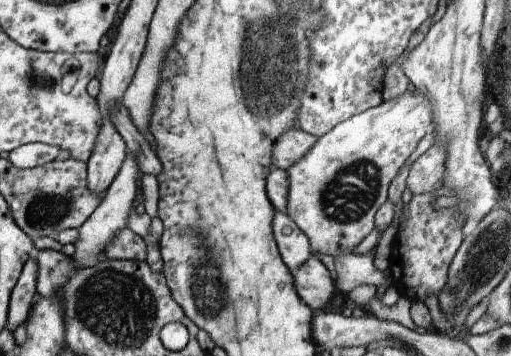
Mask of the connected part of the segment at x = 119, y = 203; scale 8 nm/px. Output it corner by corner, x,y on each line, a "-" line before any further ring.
127,152
125,161
122,163
119,173
115,176
113,183
108,187
101,205
89,216
89,219
78,229
78,240
73,244
75,253
73,259
77,266
71,268
84,268
92,266
103,257
105,246
118,236
118,233
126,226
131,211
134,211
133,199
137,195
137,179
141,177
138,161
133,154

